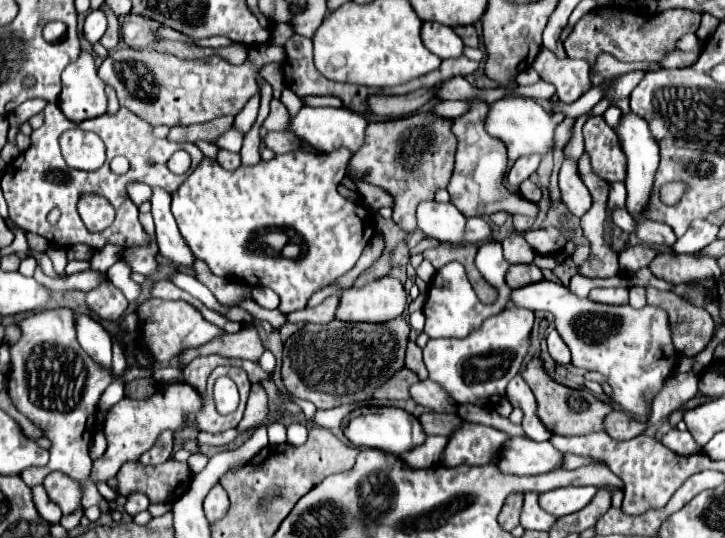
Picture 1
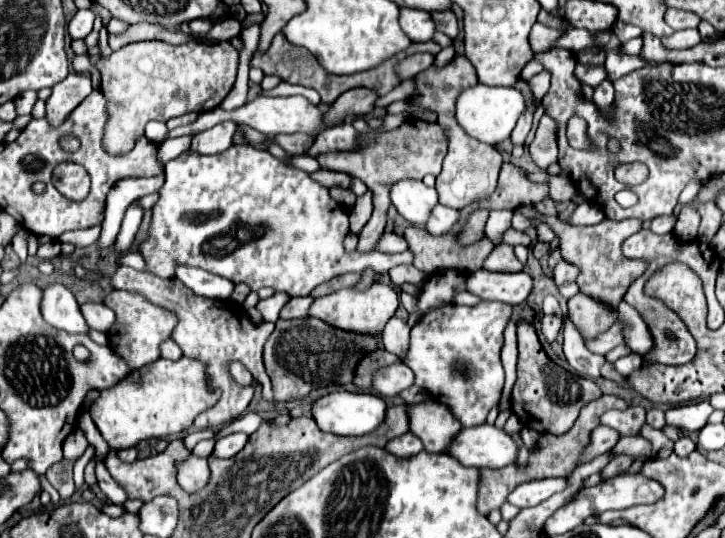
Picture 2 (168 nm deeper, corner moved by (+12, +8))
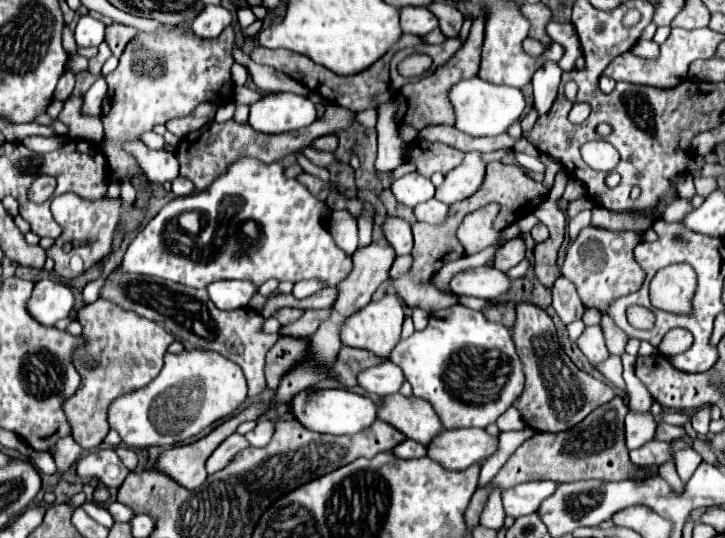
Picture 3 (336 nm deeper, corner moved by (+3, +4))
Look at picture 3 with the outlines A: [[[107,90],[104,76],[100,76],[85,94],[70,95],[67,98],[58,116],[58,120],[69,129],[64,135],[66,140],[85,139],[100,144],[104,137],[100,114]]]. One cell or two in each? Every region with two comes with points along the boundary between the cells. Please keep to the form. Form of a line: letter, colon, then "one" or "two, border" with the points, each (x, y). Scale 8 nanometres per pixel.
A: two, border (84, 94), (81, 108), (85, 112), (99, 116)

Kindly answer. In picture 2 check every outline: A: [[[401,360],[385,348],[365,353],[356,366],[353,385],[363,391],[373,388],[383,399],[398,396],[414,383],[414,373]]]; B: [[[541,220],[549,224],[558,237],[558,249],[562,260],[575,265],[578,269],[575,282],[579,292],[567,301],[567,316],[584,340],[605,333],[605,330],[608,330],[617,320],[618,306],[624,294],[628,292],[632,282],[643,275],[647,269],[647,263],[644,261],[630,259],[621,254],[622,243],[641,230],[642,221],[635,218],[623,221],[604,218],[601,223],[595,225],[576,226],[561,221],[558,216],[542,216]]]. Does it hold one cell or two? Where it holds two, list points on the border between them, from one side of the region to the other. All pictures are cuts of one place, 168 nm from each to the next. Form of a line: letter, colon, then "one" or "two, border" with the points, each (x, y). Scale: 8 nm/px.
A: two, border (400, 362), (386, 364), (383, 367), (377, 368), (372, 373), (372, 387)
B: two, border (578, 292), (592, 296), (616, 310)

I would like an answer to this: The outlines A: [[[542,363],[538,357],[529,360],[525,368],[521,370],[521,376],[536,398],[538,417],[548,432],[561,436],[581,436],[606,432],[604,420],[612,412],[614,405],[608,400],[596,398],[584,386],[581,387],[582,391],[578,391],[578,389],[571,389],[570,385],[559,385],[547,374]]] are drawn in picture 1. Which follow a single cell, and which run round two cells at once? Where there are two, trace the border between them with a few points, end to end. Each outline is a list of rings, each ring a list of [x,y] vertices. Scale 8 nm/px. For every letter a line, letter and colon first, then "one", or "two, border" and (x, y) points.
A: one

